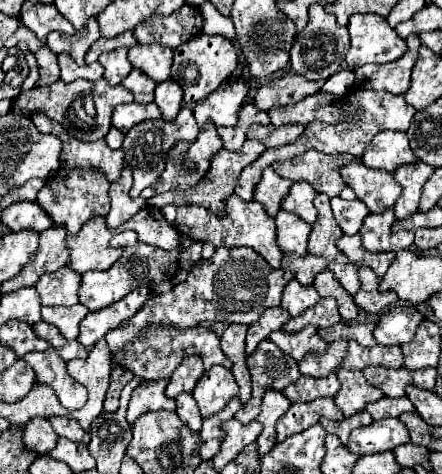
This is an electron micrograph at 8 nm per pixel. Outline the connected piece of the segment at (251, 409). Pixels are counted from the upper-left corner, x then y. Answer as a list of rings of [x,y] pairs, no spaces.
[[[271,340],[261,342],[261,346],[257,346],[257,350],[251,356],[247,356],[247,368],[251,372],[253,394],[251,400],[235,414],[235,418],[241,424],[249,424],[257,418],[265,390],[283,392],[285,386],[301,378],[297,362],[283,354]]]

